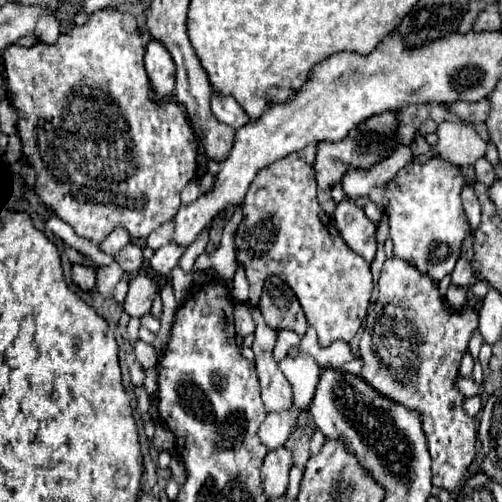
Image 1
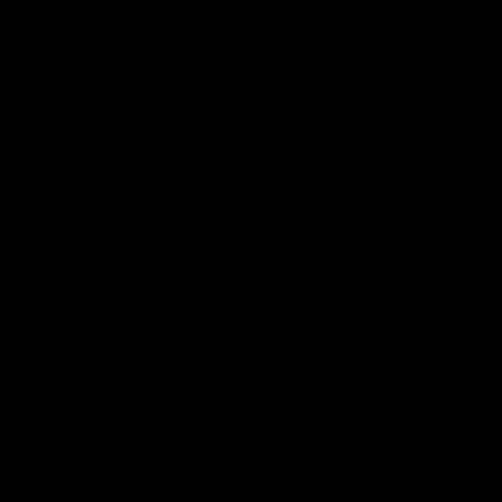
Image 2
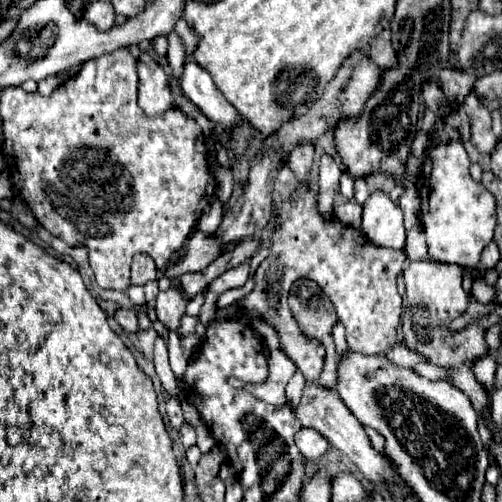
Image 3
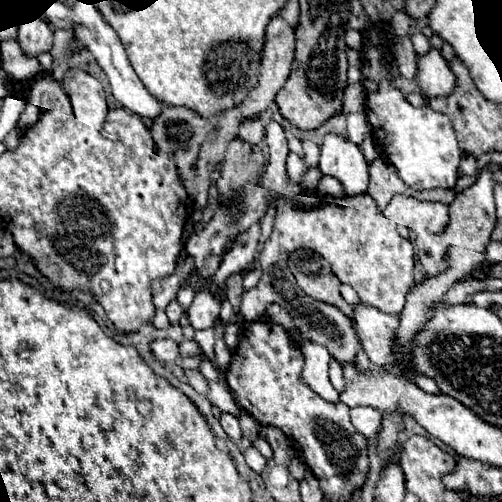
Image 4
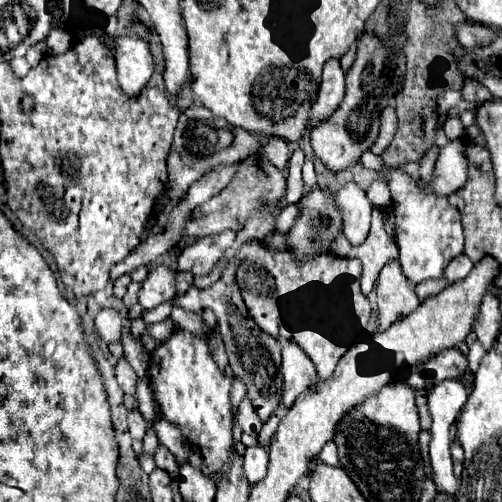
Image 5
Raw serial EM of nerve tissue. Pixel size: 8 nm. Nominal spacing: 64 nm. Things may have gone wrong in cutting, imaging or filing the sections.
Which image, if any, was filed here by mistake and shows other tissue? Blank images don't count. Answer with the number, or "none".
none

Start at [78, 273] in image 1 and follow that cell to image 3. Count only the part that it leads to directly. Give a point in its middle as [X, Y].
[129, 321]

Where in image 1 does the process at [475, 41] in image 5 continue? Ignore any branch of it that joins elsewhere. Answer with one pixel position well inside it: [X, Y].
[489, 20]

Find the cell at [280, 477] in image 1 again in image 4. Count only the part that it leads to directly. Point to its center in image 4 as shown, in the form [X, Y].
[389, 494]

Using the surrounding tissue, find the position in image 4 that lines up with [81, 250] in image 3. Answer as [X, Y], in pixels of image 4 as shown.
[87, 291]

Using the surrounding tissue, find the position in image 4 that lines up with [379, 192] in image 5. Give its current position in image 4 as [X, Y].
[364, 127]

